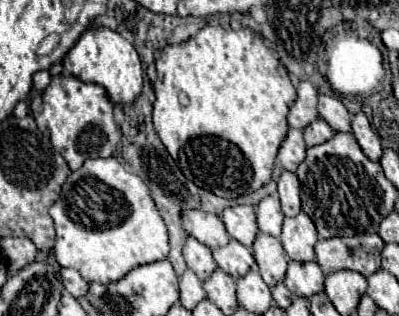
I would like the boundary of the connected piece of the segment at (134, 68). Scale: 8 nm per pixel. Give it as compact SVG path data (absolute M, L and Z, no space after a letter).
M87 28L81 38L75 42L75 46L65 54L63 68L67 68L69 74L83 82L97 82L101 84L111 102L117 106L131 106L131 102L141 94L143 88L143 76L141 76L141 60L137 56L137 50L131 42L127 42L119 32L111 28Z

